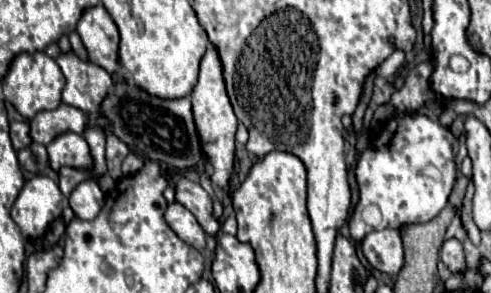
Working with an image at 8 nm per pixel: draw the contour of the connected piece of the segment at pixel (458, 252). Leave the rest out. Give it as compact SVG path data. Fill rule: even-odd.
M445 239L443 241L443 247L441 247L441 253L439 253L443 265L453 273L453 275L459 275L459 273L465 273L467 271L467 263L465 263L465 249L463 249L463 243L459 239Z

